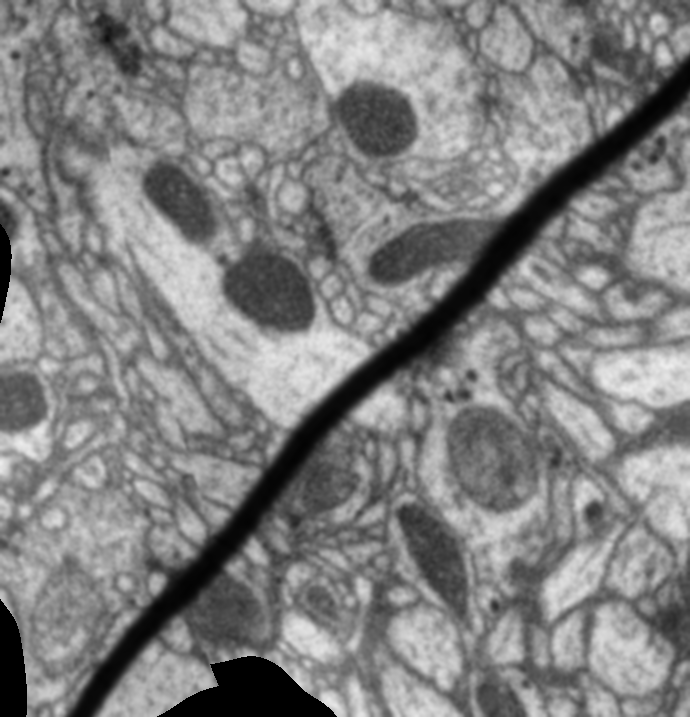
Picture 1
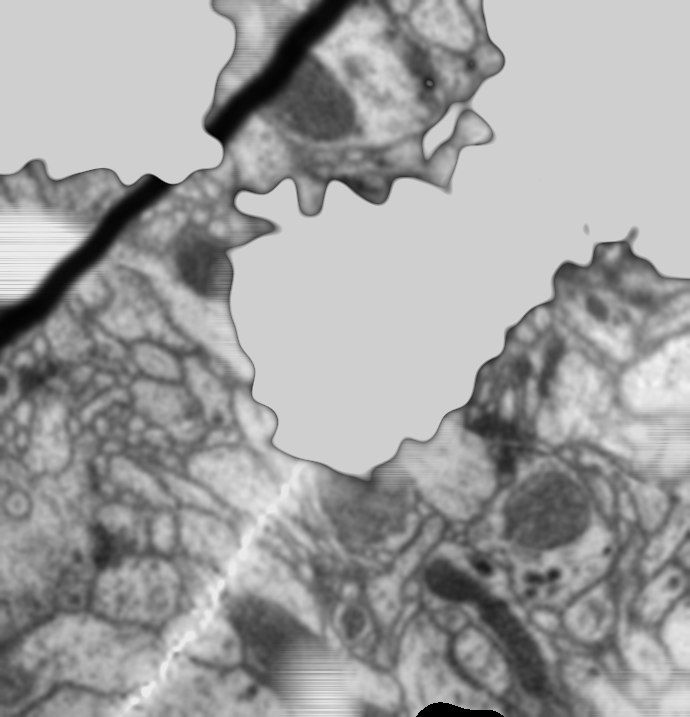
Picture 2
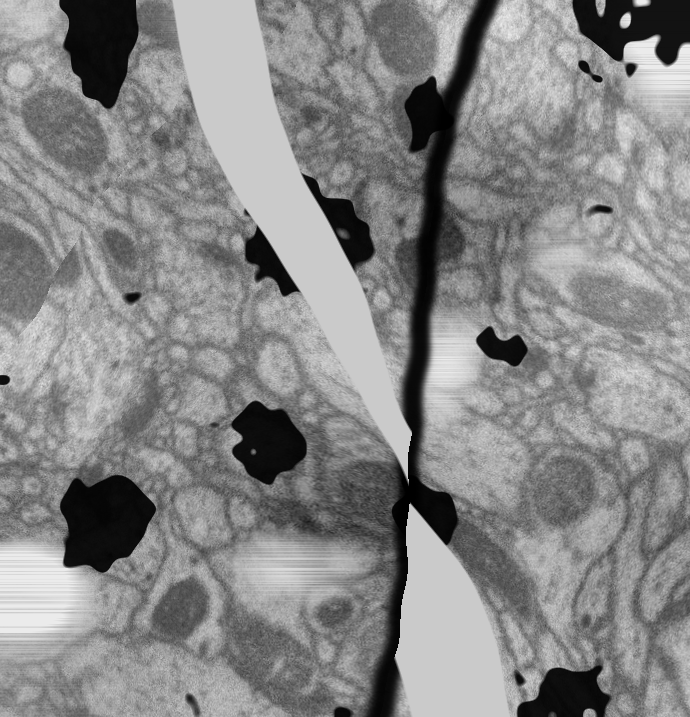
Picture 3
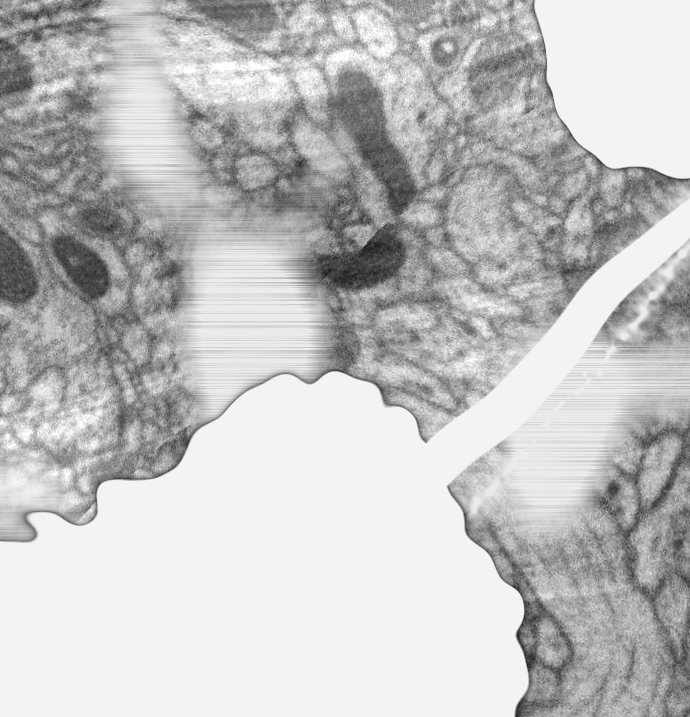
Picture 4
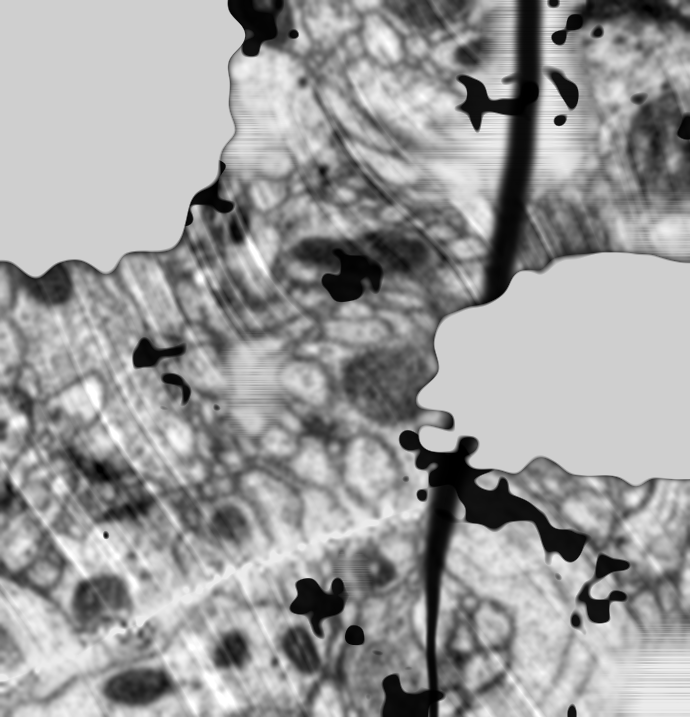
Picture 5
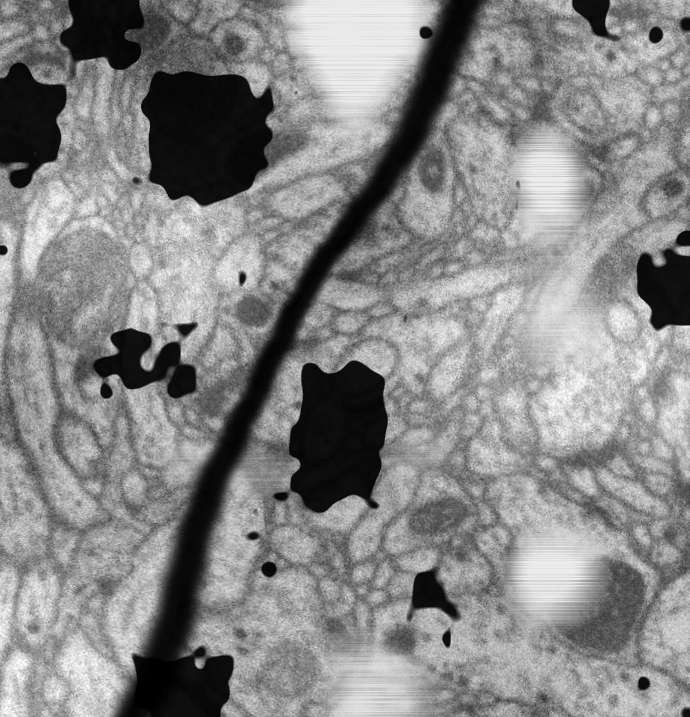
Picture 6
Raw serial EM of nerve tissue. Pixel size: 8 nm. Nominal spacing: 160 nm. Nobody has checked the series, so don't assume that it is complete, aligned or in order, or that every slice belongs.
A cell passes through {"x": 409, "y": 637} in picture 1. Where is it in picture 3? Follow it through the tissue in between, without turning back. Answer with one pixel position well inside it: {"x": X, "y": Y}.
{"x": 518, "y": 641}

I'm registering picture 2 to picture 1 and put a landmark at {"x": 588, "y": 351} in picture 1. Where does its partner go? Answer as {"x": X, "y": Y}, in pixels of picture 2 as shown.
{"x": 585, "y": 369}

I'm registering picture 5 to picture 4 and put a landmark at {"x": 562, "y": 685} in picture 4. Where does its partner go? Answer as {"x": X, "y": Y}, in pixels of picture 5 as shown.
{"x": 513, "y": 681}

